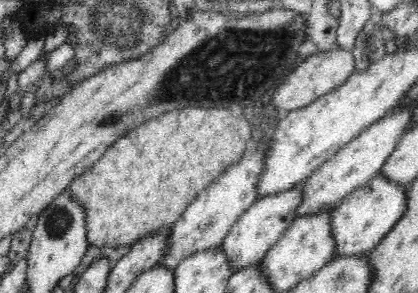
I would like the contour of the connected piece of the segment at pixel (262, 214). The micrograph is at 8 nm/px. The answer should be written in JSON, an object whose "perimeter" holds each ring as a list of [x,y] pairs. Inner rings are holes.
{"perimeter":[[[292,187],[282,194],[274,194],[254,202],[230,228],[220,245],[221,250],[228,258],[229,266],[233,273],[251,266],[261,264],[265,253],[280,239],[280,236],[288,229],[288,226],[296,219],[295,209],[301,202],[301,187]]]}

